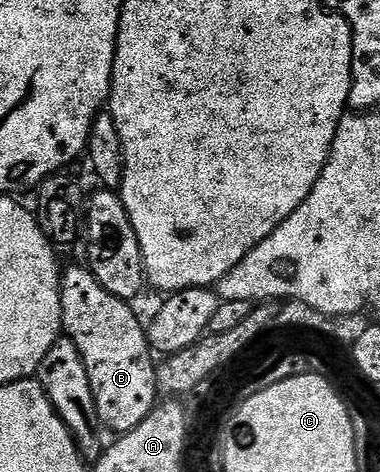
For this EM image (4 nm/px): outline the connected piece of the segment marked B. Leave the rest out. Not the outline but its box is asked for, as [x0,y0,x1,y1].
[61,264,159,435]

